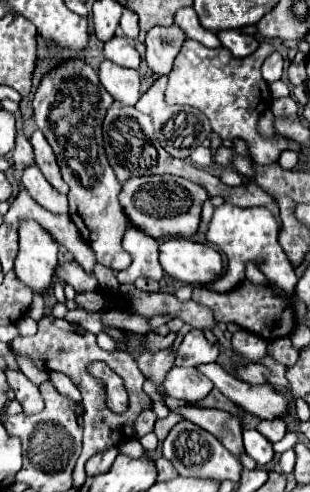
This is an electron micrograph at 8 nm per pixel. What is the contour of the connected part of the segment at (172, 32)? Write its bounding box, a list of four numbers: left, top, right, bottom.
[146,25,186,75]

